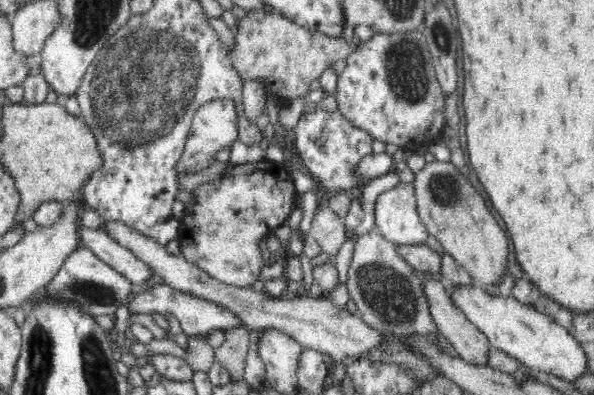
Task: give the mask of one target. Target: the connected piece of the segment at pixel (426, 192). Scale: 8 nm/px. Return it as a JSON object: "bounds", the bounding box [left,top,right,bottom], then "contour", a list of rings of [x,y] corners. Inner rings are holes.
{"bounds":[413,160,509,290],"contour":[[[433,160],[415,173],[413,188],[416,208],[426,230],[441,243],[457,265],[467,270],[473,281],[491,290],[500,278],[509,275],[506,268],[509,255],[507,234],[468,177],[451,162]]]}

